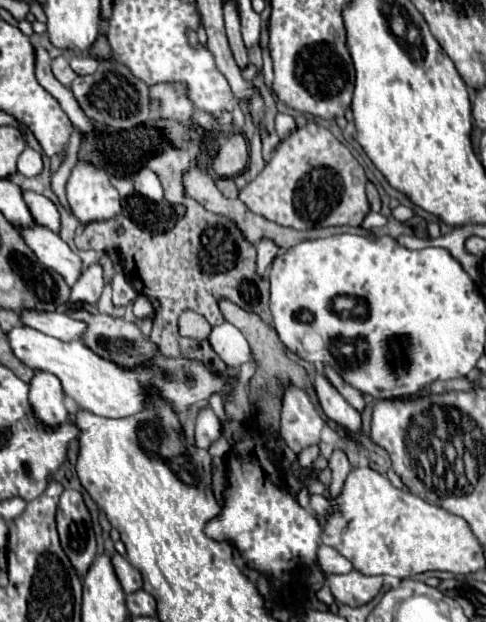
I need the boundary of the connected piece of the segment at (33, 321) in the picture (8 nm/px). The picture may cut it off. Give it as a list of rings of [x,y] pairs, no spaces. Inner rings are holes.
[[[20,310],[18,312],[22,324],[48,334],[52,338],[60,338],[60,340],[78,340],[80,334],[86,330],[84,322],[72,320],[66,314],[60,312],[42,312],[42,310]]]

